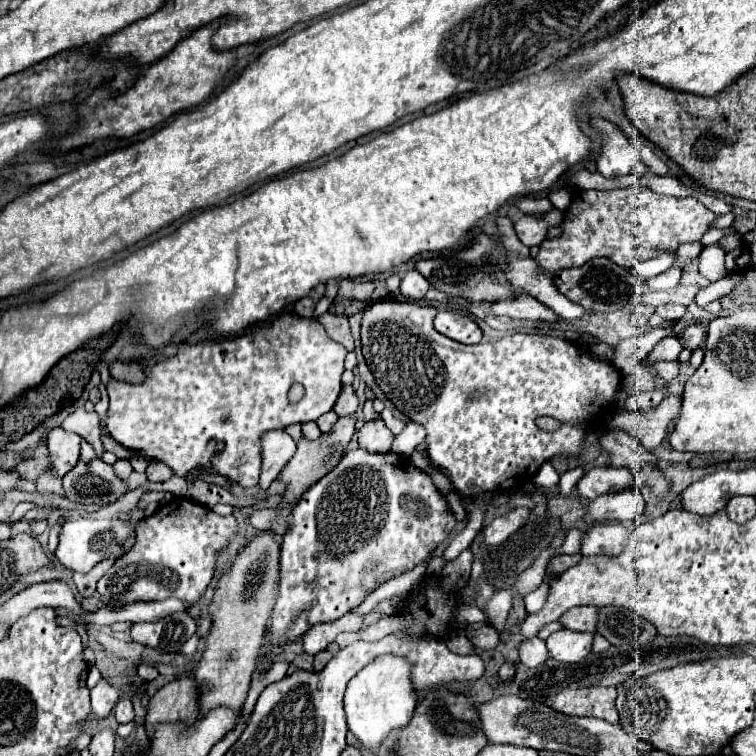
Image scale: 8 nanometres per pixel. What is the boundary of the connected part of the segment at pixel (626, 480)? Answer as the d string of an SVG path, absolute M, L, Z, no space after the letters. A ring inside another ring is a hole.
M591 468L577 484L577 490L583 498L595 500L609 492L621 492L635 486L635 476L627 468Z

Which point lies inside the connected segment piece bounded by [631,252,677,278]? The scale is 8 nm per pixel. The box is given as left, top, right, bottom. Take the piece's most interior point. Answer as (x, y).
(653, 266)

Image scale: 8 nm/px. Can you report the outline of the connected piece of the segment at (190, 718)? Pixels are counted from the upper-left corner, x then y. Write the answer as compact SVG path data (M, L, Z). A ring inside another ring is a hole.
M181 676L165 684L149 702L145 730L153 738L159 724L195 724L197 722L197 692L191 676Z

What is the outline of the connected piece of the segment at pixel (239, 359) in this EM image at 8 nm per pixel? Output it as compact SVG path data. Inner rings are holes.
M285 312L259 326L257 330L245 332L239 338L223 342L181 344L179 352L173 358L153 366L143 364L147 380L139 386L111 380L107 384L107 428L119 444L131 450L139 450L153 460L165 462L177 476L187 476L189 470L203 466L239 482L241 486L255 486L259 482L261 470L259 436L265 430L285 428L293 422L303 424L309 420L317 420L321 414L329 412L341 392L345 356L347 350L327 336L319 320L307 320ZM293 382L299 382L305 388L305 396L299 404L287 402L287 392ZM217 442L225 444L219 456L215 456Z

